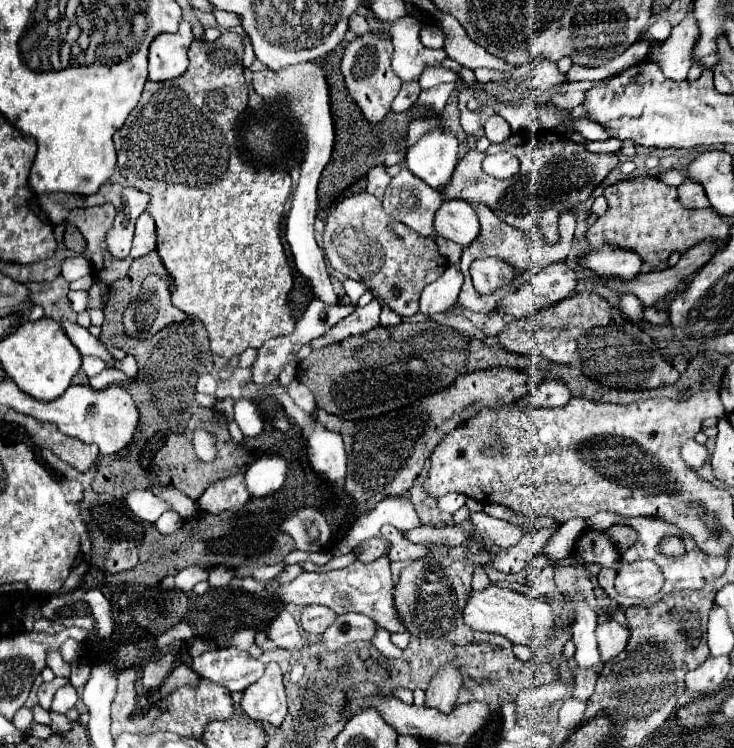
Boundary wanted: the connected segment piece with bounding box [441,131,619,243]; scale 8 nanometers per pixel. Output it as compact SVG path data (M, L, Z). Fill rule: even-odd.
M533 131L515 133L509 139L509 153L519 159L519 173L511 179L495 179L481 169L485 153L469 151L459 159L451 183L441 193L443 199L463 199L467 203L481 203L493 209L493 213L521 231L541 229L541 239L545 243L555 241L557 217L563 209L575 209L585 203L595 187L607 177L607 173L619 163L617 155L589 153L555 131ZM531 139L531 143L525 143ZM527 147L527 149L525 149ZM553 233L553 239L551 239Z

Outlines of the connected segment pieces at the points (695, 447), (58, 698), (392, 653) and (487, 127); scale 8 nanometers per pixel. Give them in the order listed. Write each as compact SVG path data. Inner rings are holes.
M689 439L689 441L683 445L683 449L681 449L681 457L683 457L693 469L699 469L699 467L703 467L703 463L707 461L707 449L705 449L705 445L699 445L697 441Z
M65 685L65 687L57 689L49 711L53 711L53 713L67 713L69 709L75 709L75 705L79 701L81 699L79 699L79 693L75 691L75 687L73 685Z
M379 627L379 631L377 631L377 635L373 637L371 645L373 645L379 653L383 653L383 657L389 657L389 659L397 659L397 657L401 657L401 653L403 653L399 647L395 647L395 645L391 643L389 631L385 631L383 627Z
M493 115L491 119L487 119L483 125L483 131L491 143L503 143L511 135L511 127L501 115Z

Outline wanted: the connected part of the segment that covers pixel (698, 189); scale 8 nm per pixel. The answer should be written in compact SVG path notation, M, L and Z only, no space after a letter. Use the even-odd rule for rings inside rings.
M685 181L677 189L679 189L679 201L683 203L683 207L687 207L687 209L703 209L703 207L707 209L709 207L707 195L699 183Z

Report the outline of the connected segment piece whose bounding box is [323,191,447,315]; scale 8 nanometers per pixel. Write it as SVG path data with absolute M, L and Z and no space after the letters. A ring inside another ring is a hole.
M367 191L345 197L331 209L323 241L331 267L345 277L361 281L375 293L381 305L399 315L415 315L419 311L421 291L447 269L447 259L439 253L433 239L425 239L407 225L393 221L381 201Z

